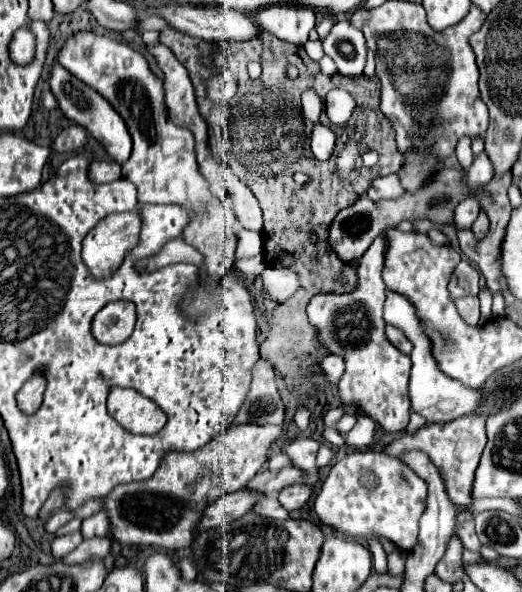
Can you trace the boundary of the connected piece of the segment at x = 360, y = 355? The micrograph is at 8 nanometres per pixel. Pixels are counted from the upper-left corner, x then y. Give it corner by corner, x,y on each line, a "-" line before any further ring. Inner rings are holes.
383,234
375,238
369,250
361,256
357,268
357,286
353,292
315,294
307,306
309,324
317,332
317,342
327,348
329,354
337,354
345,360
345,374
339,382
339,398
345,408
359,410
373,418
385,432
401,432
409,424
409,396
407,380
411,360
397,350
385,336
383,302
385,284
381,280
383,268

